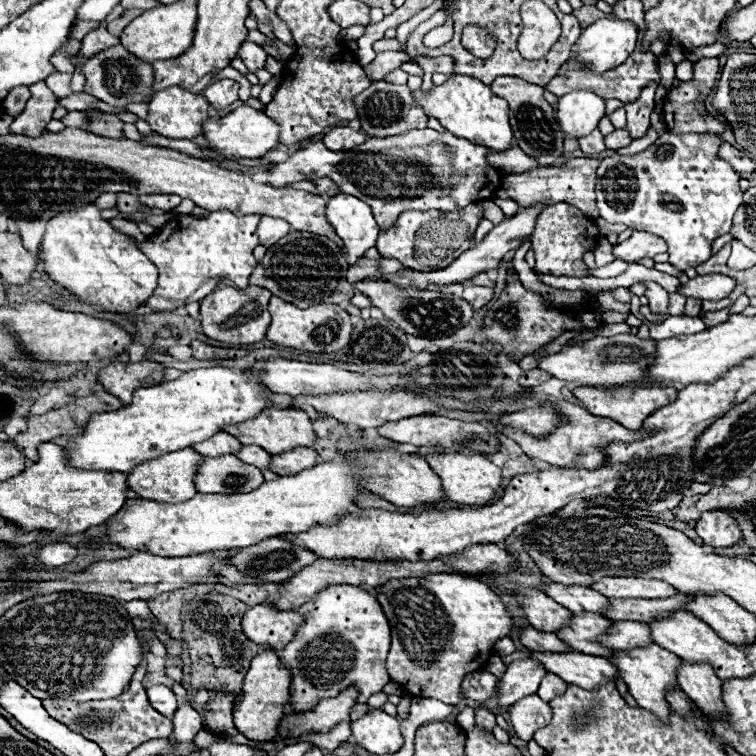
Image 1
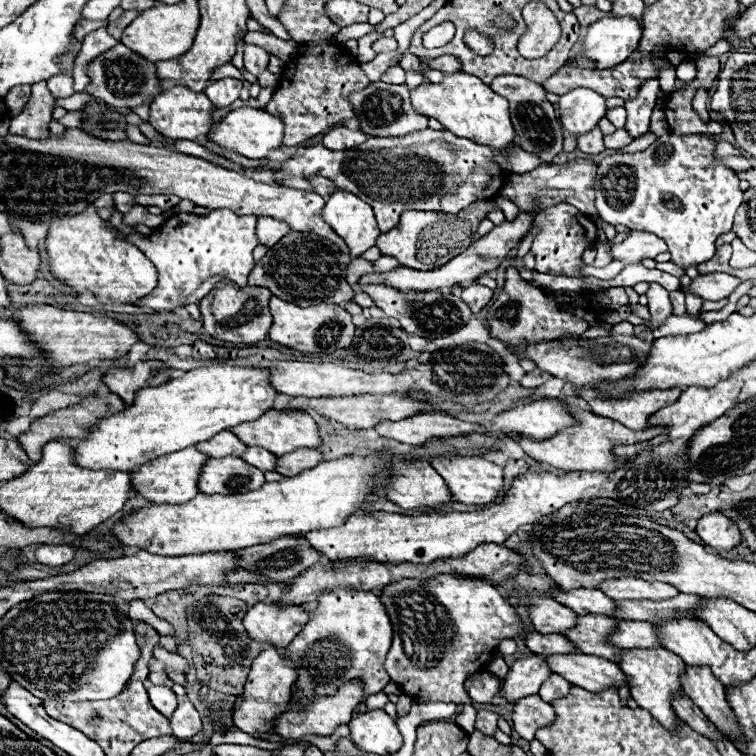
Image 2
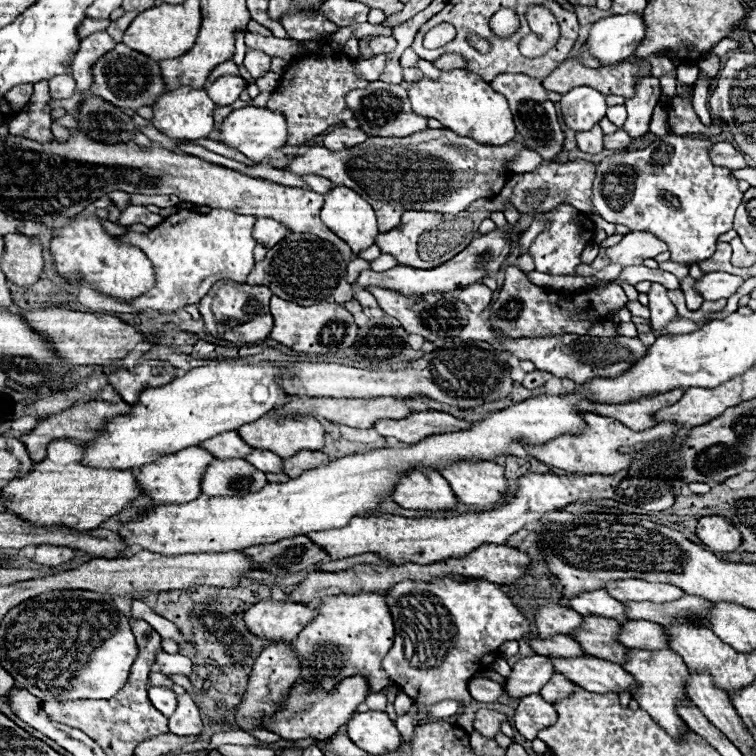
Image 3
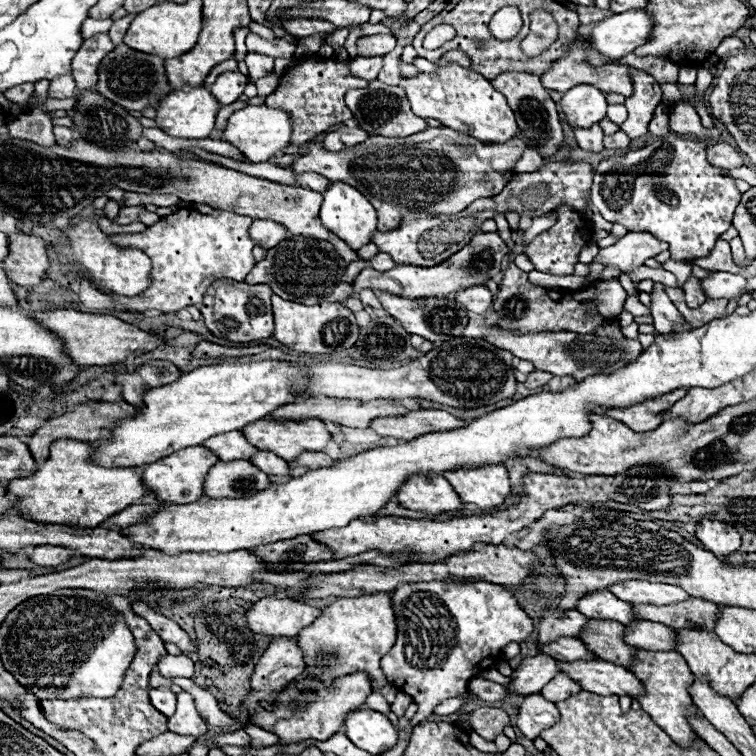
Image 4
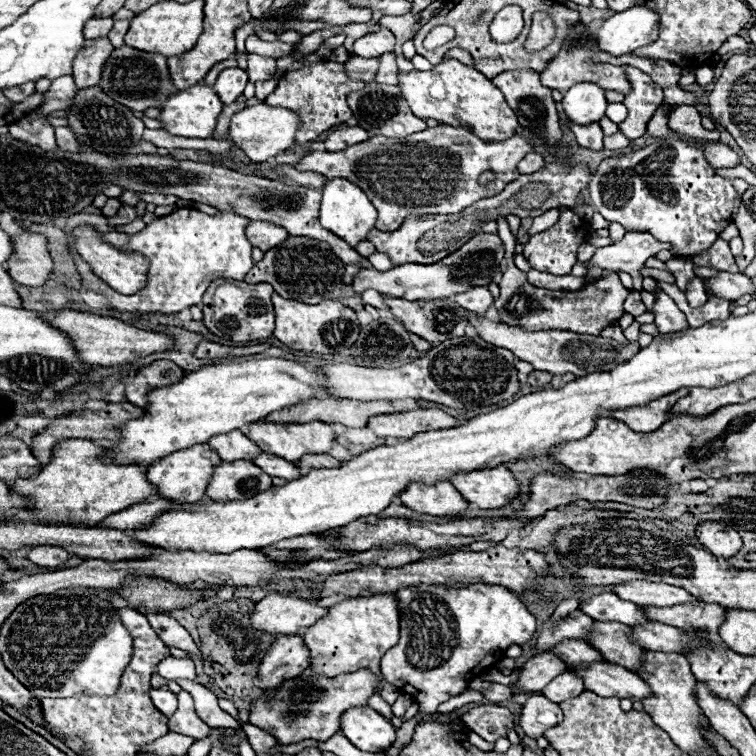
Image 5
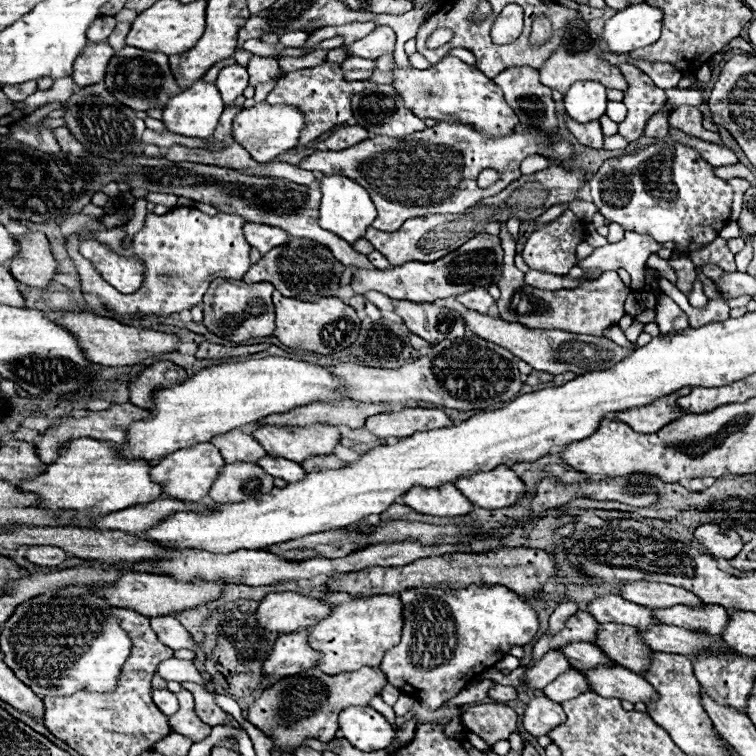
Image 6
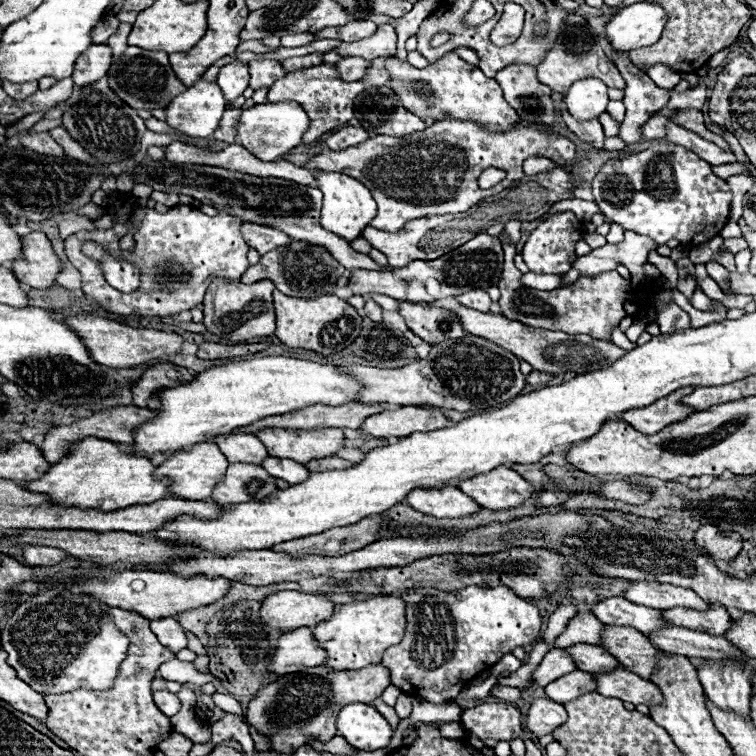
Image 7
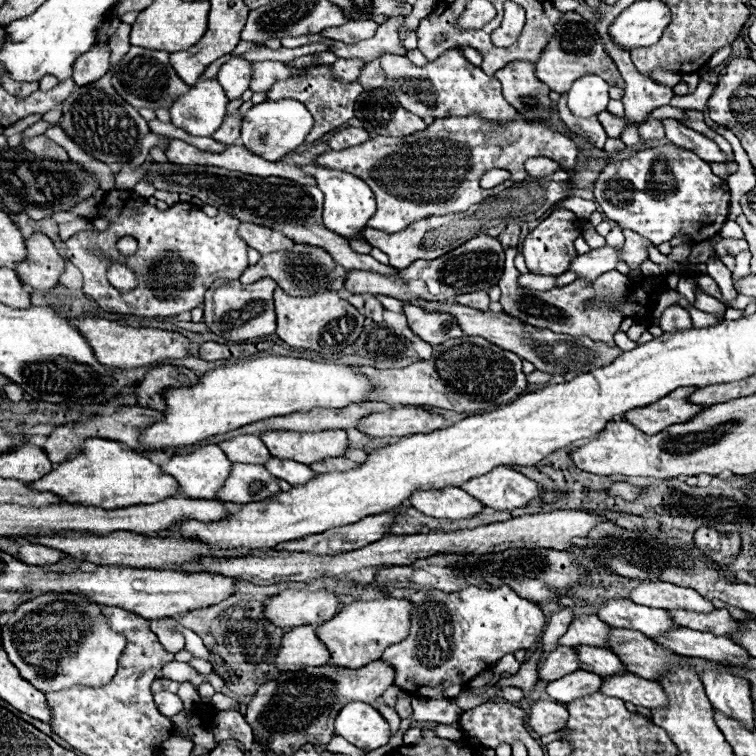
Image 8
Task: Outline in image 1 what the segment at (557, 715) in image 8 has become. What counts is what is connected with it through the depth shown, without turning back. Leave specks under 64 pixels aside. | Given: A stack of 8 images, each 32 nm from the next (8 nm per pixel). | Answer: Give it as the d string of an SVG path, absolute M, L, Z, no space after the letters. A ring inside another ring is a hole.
M536 694L518 700L510 710L512 730L518 734L518 738L526 742L532 740L532 734L538 728L548 726L550 720L552 720L552 708L548 706L548 702L540 700Z

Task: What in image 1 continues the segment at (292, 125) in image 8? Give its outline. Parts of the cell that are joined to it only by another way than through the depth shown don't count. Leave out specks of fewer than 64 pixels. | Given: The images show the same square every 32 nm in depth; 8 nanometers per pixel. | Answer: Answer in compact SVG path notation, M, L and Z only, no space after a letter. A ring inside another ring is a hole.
M240 106L224 118L208 118L204 122L204 138L210 148L218 150L222 158L240 156L240 158L262 158L280 144L280 124L266 116L262 110L250 106Z

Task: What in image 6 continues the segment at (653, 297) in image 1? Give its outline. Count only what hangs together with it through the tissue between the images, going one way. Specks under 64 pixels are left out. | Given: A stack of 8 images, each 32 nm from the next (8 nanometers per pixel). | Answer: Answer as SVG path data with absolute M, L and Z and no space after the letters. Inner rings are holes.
M662 296L658 300L658 306L656 306L656 324L660 326L660 332L684 330L684 326L690 326L688 324L688 316L668 296Z

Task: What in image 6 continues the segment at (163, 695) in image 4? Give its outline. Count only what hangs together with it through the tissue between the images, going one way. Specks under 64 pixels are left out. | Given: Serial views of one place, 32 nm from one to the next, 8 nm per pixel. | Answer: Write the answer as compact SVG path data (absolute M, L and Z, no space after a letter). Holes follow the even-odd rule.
M154 690L154 692L152 692L152 698L154 698L154 704L156 704L166 716L176 714L176 710L178 710L178 698L176 698L176 694L172 694L170 690Z

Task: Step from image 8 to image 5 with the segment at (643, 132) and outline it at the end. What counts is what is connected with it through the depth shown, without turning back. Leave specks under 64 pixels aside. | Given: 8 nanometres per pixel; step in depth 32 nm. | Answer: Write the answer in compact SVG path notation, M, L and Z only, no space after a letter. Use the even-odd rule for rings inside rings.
M662 108L662 110L656 110L656 114L650 118L648 122L648 128L646 128L646 134L648 136L654 136L654 138L664 138L670 134L670 128L668 128L668 112Z

